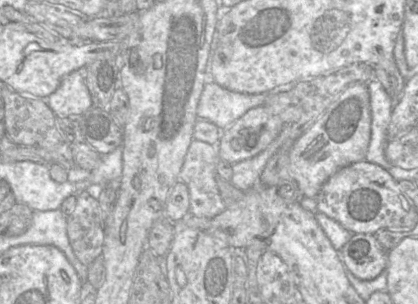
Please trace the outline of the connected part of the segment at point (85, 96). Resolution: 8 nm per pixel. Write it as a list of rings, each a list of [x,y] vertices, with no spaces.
[[[84,68],[65,76],[59,87],[48,97],[48,106],[57,117],[79,117],[93,107],[91,94],[84,78]]]

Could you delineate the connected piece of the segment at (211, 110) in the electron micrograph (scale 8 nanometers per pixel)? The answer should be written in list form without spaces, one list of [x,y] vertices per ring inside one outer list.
[[[208,80],[198,102],[196,114],[198,119],[208,120],[225,130],[250,109],[263,105],[267,94],[234,92]]]

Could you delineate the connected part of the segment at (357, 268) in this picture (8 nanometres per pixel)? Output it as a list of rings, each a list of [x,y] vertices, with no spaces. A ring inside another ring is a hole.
[[[354,234],[341,249],[340,256],[346,270],[361,280],[374,280],[387,268],[388,252],[380,245],[376,235]]]

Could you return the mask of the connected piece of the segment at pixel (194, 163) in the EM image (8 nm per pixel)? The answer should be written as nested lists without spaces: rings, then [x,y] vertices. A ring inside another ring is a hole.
[[[193,139],[179,174],[189,188],[190,214],[212,219],[227,209],[217,184],[219,161],[218,144]]]

